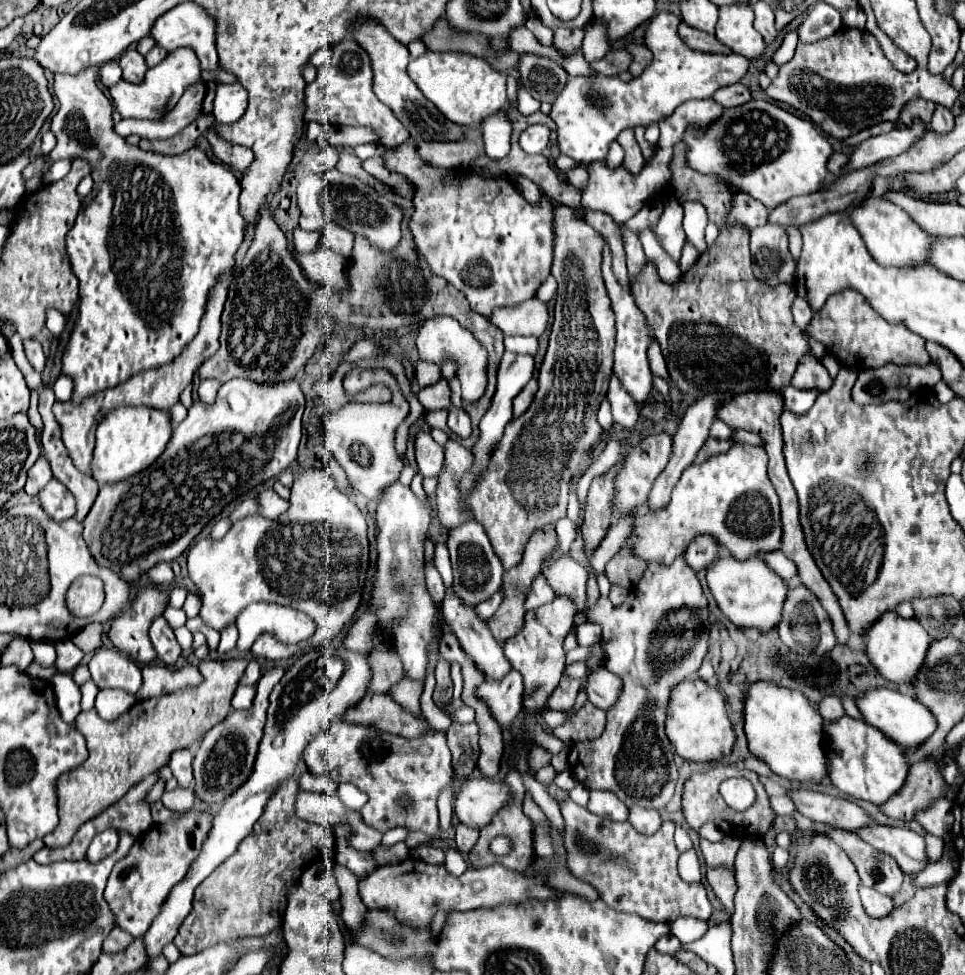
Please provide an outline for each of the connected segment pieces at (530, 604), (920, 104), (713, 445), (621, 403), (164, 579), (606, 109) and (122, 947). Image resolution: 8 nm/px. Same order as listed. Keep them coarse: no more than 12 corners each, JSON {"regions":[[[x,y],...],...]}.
{"regions":[[[536,575],[524,609],[536,609],[550,603],[556,593],[542,575]],[[926,99],[910,101],[900,115],[908,127],[914,119],[930,123],[934,102]],[[708,437],[694,463],[704,463],[712,455],[730,449],[731,439]],[[618,379],[610,381],[608,401],[618,425],[632,429],[638,419],[638,405]],[[160,563],[154,571],[148,571],[150,581],[172,583],[172,567],[168,563]],[[668,11],[628,83],[568,79],[550,111],[564,155],[604,161],[628,127],[738,83],[746,57],[694,51]],[[120,927],[110,931],[102,951],[122,953],[134,937]]]}

